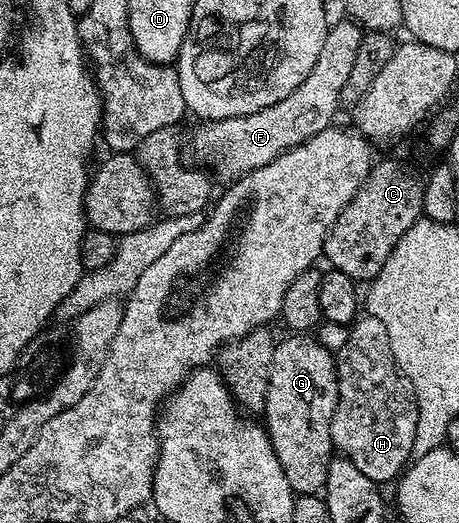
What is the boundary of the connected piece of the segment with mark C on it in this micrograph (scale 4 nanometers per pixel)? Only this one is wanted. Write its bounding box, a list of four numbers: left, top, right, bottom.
[323,161,424,283]

